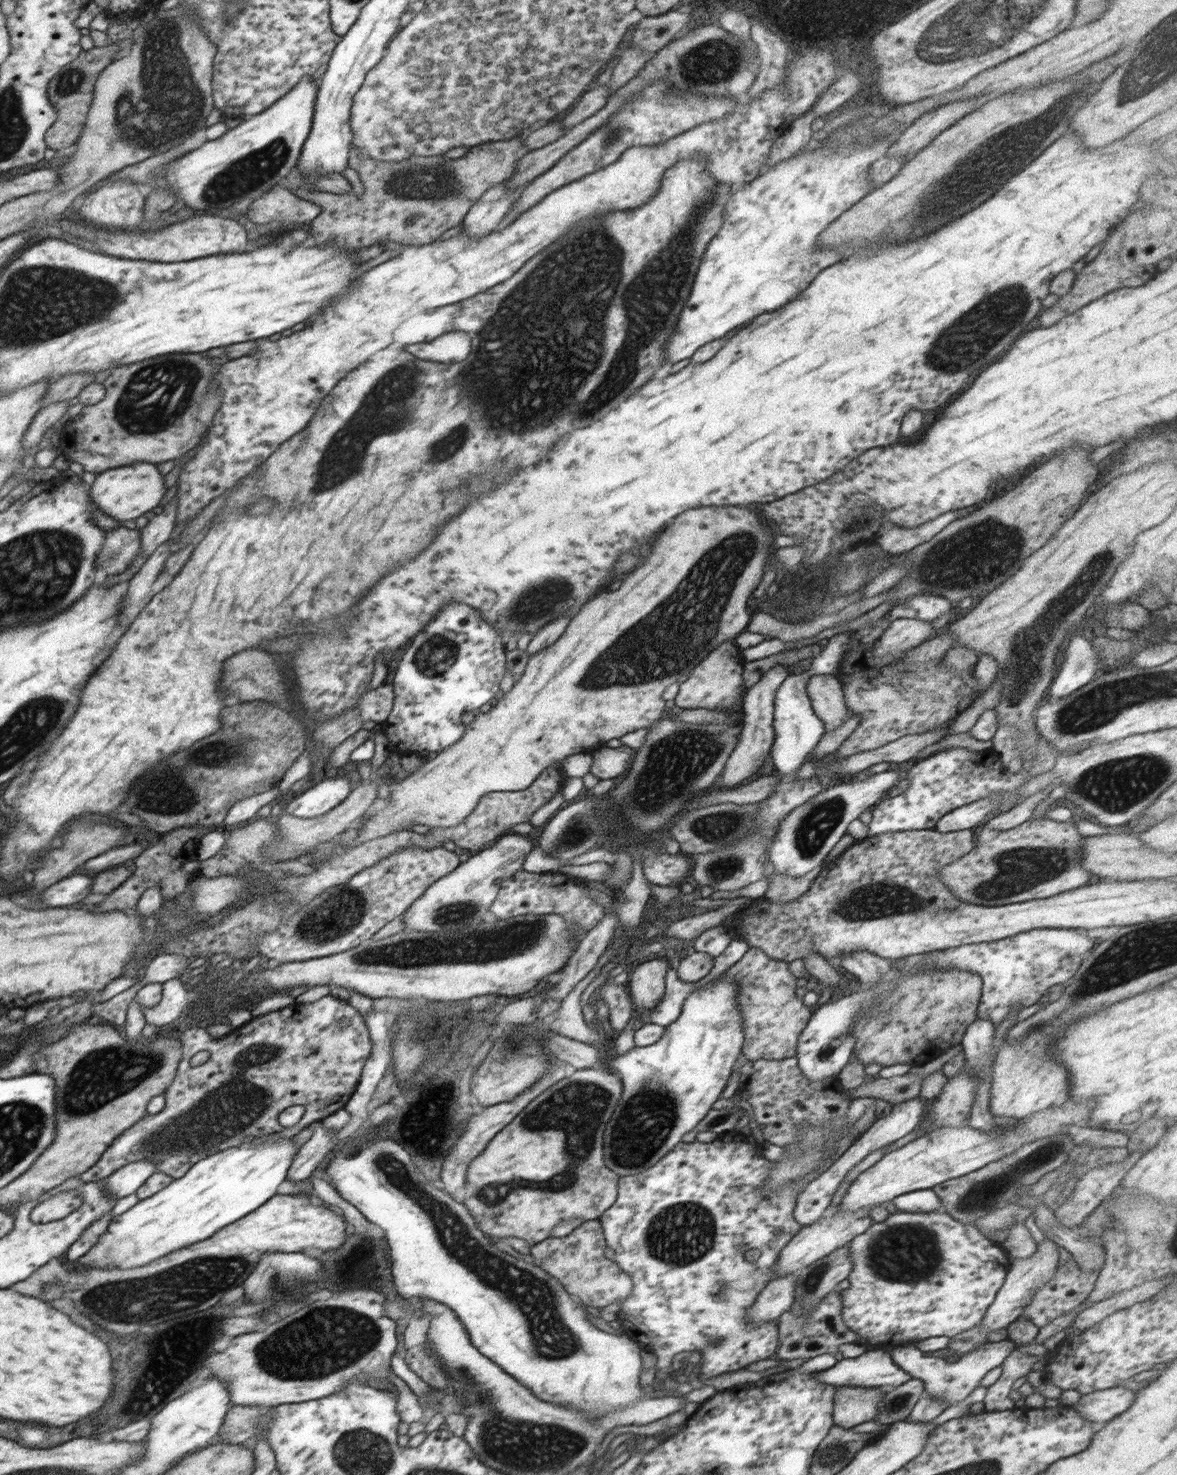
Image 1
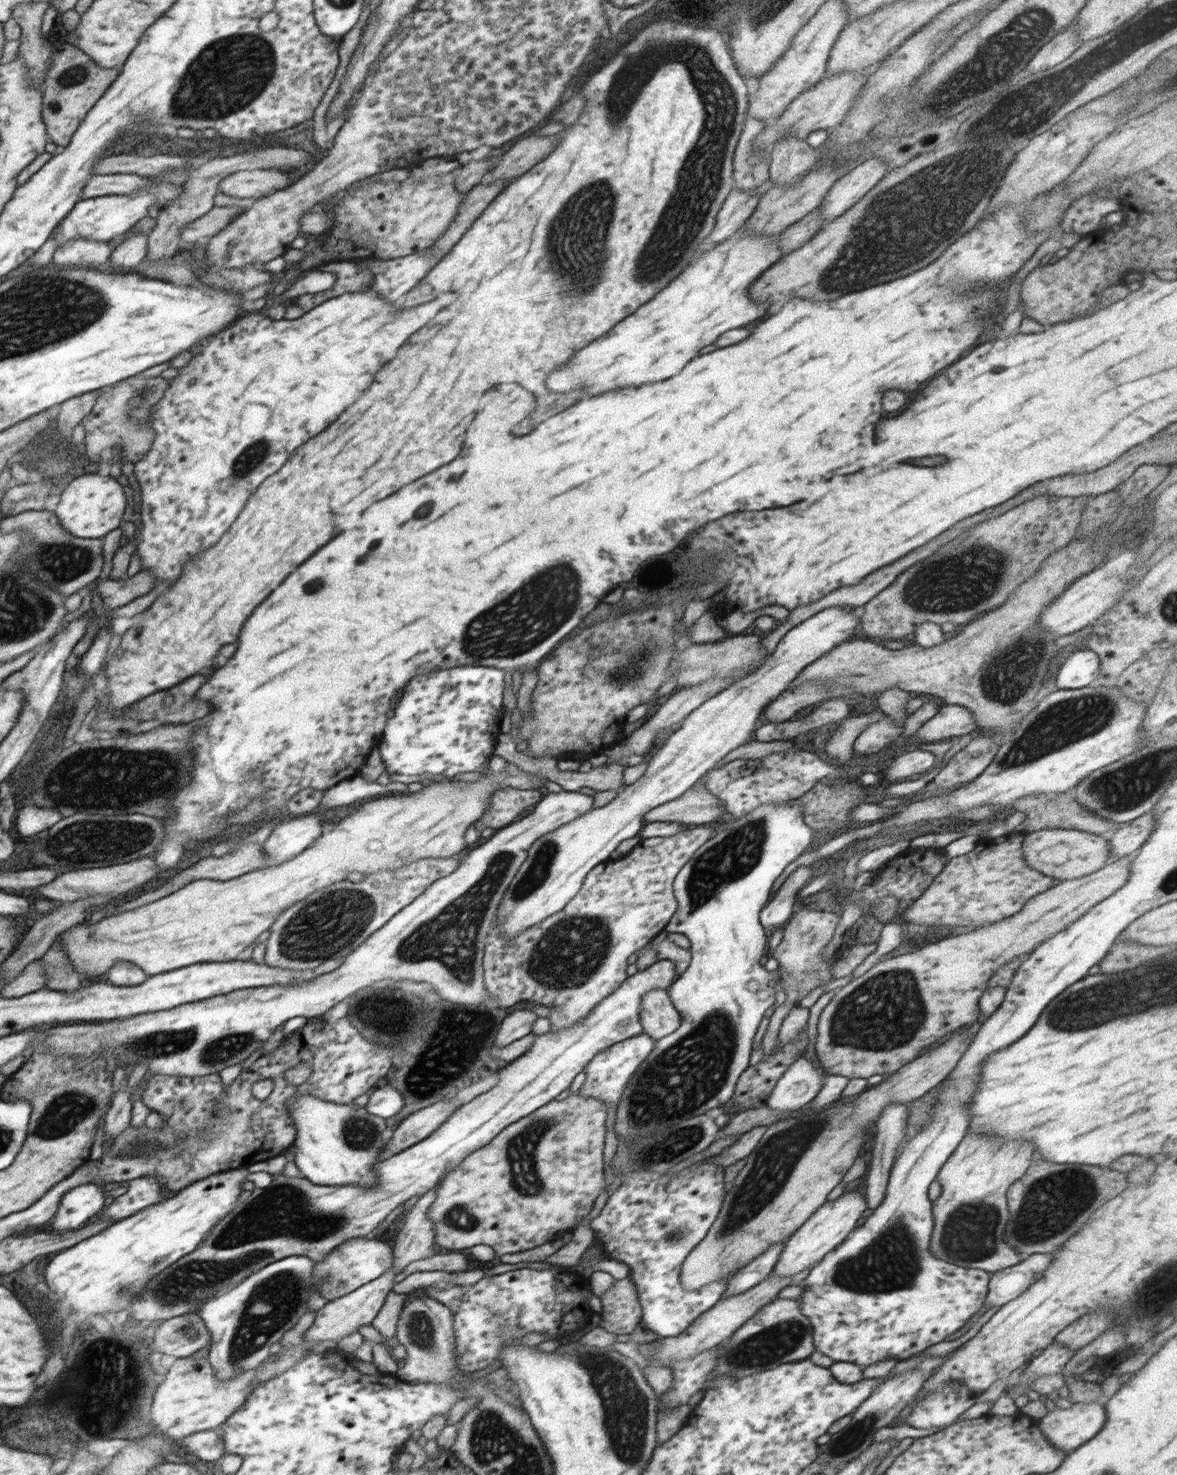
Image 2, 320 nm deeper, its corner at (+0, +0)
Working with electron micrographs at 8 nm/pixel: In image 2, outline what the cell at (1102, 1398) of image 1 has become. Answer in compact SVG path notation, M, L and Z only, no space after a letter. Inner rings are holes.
M1098 1401L1076 1403L1070 1408L1056 1408L1038 1420L1039 1429L1052 1447L1072 1453L1094 1438L1104 1426L1106 1411Z

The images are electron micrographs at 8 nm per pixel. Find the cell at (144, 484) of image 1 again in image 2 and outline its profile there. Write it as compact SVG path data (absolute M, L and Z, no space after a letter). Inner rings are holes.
M86 474L76 477L66 486L54 515L62 527L78 538L102 538L122 526L127 506L124 481L108 474Z

